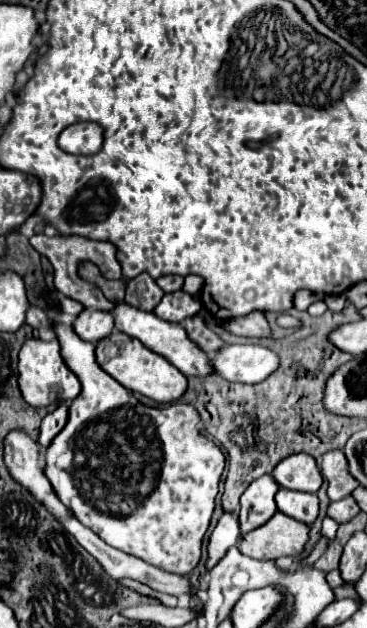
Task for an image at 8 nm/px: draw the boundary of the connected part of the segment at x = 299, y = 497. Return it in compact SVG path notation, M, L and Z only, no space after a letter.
M279 489L275 495L277 507L281 513L311 525L319 513L319 499L315 493L301 493L301 491L287 491Z

